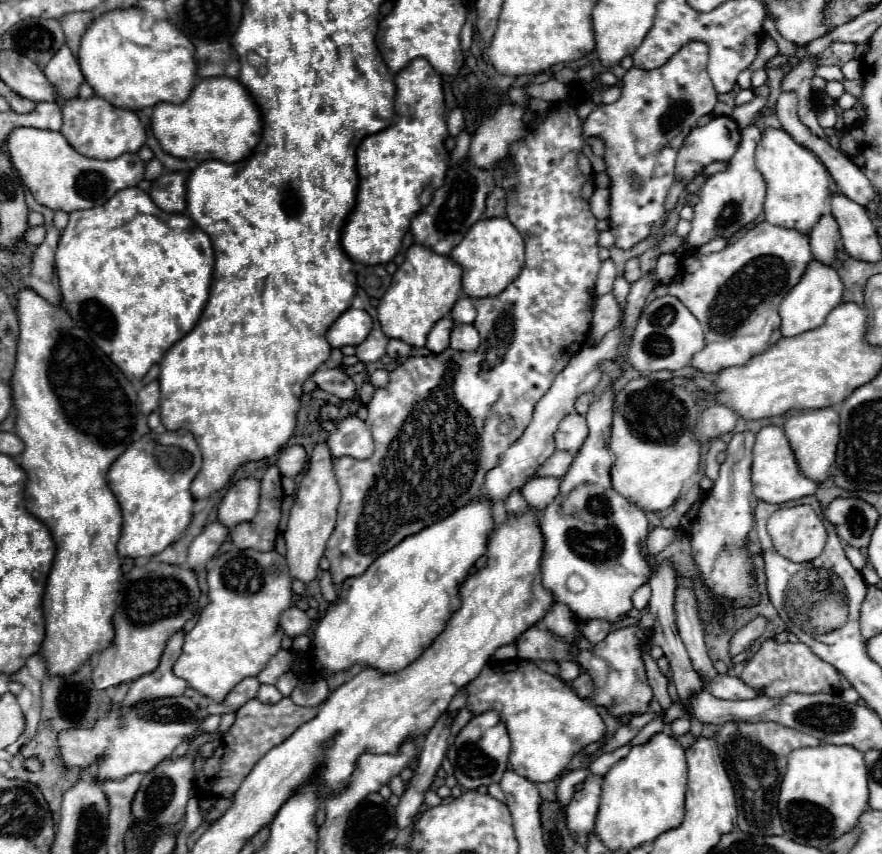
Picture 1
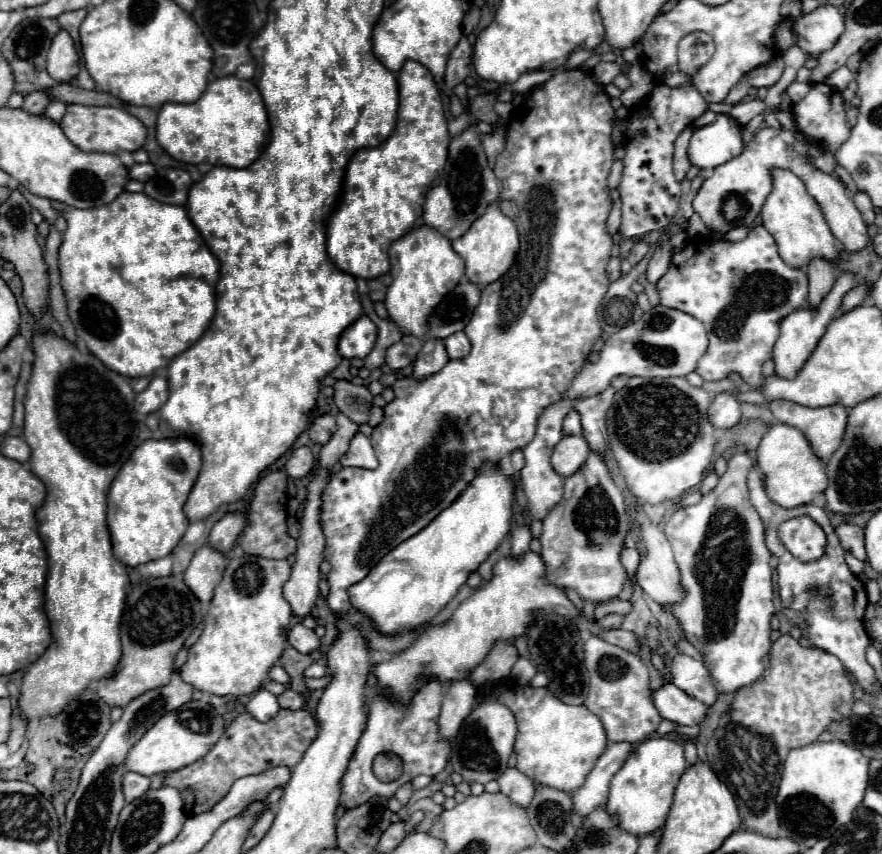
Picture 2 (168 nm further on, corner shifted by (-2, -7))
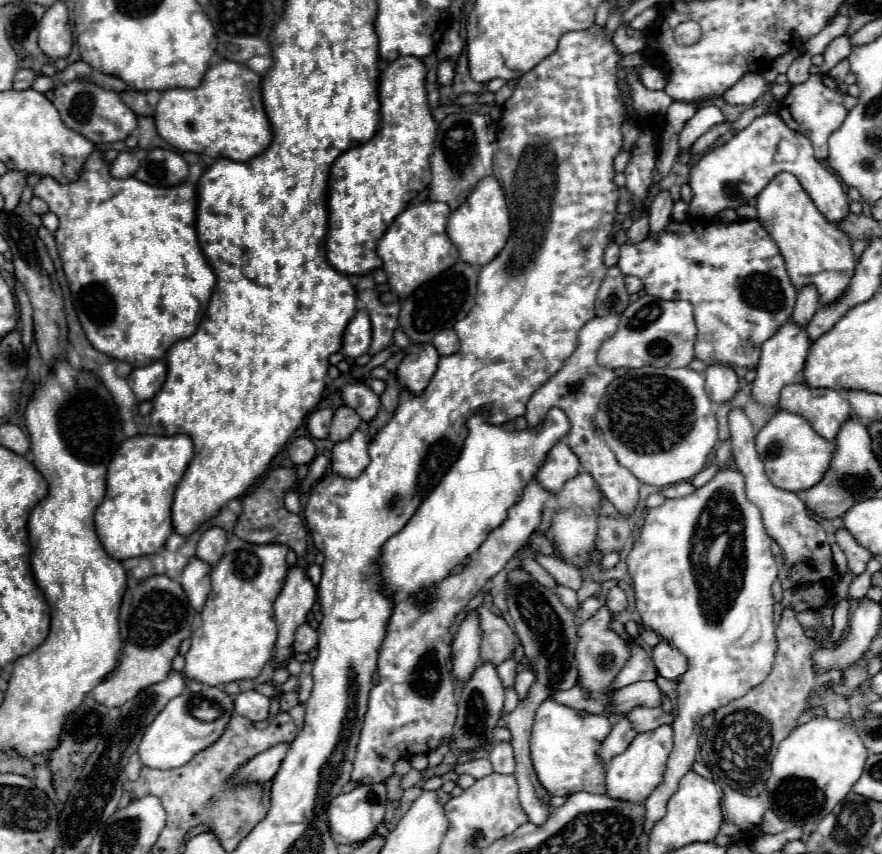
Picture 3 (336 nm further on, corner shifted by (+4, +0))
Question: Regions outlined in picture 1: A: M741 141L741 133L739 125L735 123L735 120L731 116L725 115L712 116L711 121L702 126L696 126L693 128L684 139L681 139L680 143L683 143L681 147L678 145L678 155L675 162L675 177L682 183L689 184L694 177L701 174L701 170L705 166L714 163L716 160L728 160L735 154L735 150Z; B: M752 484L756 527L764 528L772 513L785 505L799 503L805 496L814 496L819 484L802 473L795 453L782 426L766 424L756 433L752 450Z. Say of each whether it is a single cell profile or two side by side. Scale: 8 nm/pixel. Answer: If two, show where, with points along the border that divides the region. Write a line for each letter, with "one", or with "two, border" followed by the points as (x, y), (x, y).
A: one
B: two, border (755, 500), (762, 499), (784, 505)

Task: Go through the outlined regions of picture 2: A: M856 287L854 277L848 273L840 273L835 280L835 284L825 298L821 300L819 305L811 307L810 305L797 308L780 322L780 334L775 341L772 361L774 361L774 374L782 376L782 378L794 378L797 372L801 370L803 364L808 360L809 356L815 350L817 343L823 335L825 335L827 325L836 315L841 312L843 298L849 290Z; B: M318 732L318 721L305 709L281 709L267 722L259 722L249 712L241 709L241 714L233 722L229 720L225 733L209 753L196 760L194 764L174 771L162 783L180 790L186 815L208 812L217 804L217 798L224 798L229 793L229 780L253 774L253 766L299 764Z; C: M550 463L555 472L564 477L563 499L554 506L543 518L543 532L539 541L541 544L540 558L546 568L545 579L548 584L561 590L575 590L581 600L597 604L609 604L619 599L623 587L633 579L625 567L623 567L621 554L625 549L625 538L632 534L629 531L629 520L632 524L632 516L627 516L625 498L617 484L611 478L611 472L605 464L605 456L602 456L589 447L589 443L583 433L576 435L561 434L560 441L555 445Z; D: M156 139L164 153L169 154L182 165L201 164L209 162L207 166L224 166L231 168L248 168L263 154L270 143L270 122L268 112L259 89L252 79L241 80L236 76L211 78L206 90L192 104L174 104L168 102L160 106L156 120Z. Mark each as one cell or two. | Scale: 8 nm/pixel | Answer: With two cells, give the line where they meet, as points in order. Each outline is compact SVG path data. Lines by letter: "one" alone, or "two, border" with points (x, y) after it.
A: one
B: one
C: two, border (592, 449), (588, 452), (582, 464), (572, 474), (564, 477)
D: one

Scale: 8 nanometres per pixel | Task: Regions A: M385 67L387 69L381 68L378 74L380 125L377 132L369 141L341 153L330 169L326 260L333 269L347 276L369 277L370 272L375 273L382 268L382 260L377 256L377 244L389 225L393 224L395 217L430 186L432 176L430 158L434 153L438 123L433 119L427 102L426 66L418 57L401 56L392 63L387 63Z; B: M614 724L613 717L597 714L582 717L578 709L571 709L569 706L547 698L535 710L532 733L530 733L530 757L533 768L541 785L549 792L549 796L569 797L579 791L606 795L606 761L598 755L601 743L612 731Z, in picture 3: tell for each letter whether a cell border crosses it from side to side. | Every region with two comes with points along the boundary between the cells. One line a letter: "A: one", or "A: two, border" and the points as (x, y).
A: one
B: one

